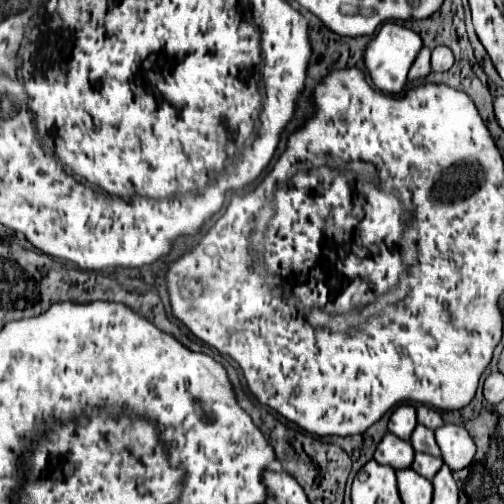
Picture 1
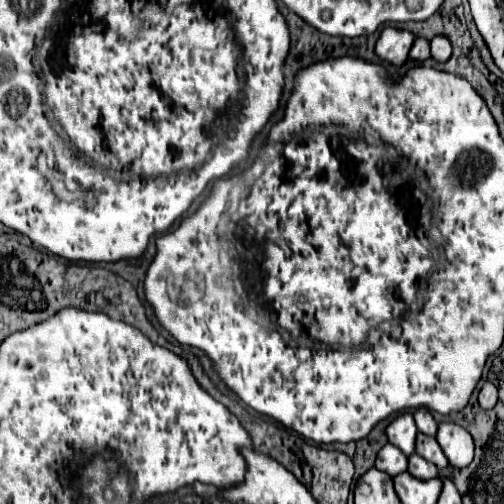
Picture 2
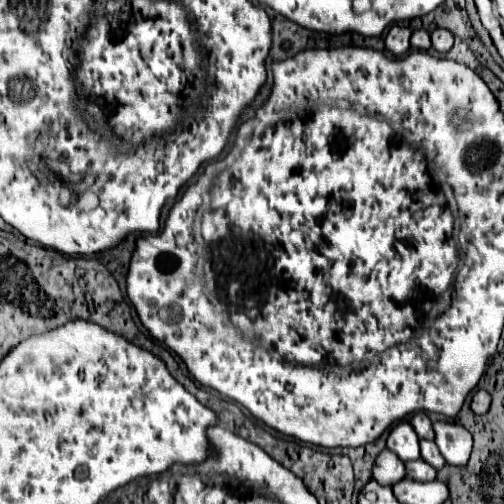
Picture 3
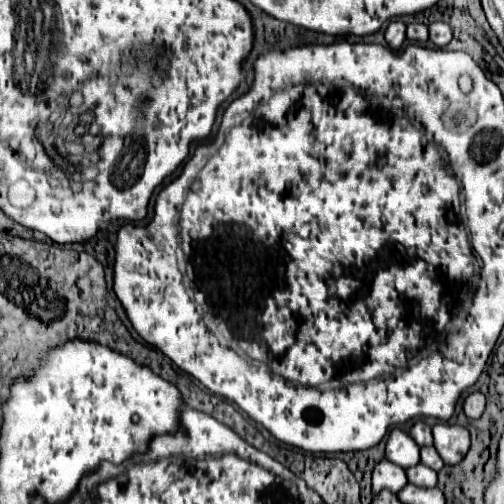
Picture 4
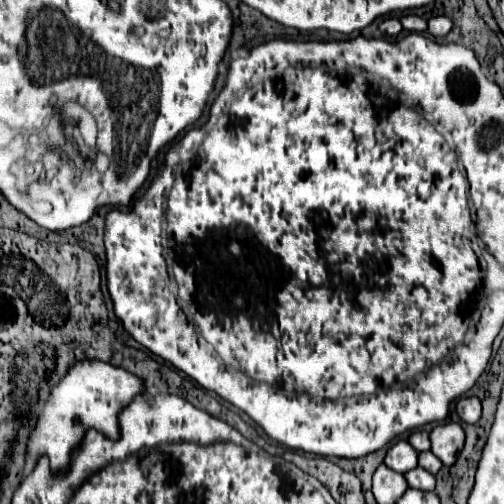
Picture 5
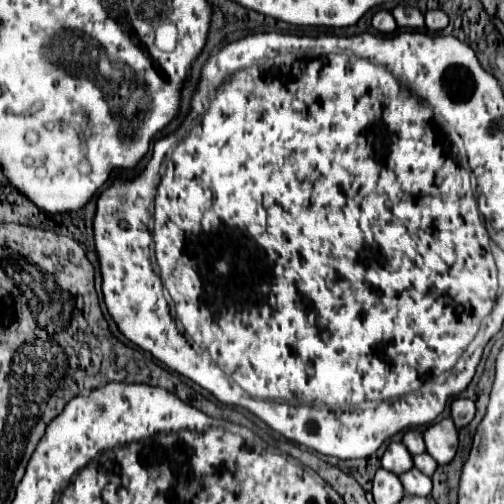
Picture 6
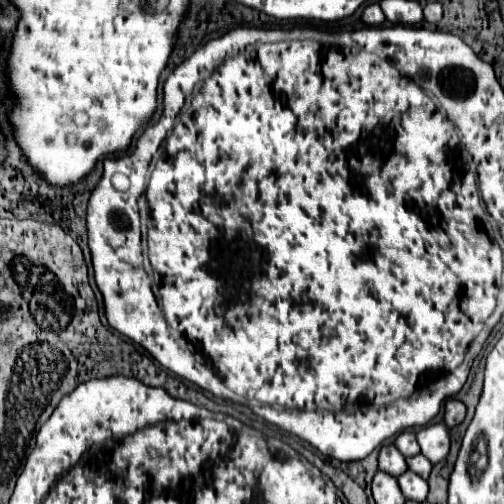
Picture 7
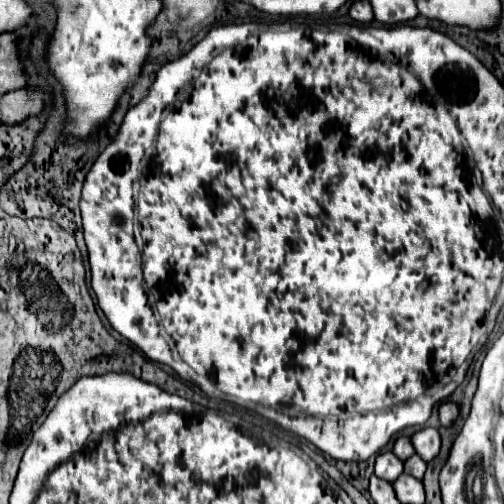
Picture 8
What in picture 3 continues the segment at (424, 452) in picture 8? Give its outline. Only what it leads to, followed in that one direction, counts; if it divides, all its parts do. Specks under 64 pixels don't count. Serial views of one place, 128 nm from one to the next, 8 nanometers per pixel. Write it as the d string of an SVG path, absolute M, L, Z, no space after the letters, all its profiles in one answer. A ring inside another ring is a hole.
M434 422L434 432L446 462L452 466L464 466L472 452L472 434L464 426L452 422Z

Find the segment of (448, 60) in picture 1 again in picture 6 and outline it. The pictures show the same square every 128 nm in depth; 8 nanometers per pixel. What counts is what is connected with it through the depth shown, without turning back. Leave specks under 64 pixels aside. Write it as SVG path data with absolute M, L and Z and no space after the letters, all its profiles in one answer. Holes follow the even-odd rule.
M432 10L432 12L426 12L424 14L426 18L426 28L432 30L432 32L438 32L438 30L444 30L448 26L448 16L442 12L442 10Z

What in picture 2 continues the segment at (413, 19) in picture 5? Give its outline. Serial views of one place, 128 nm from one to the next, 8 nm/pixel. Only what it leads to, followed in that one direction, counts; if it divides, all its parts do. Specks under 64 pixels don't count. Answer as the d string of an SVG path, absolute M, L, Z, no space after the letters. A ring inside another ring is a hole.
M416 38L414 46L412 46L412 50L410 50L410 60L414 60L414 62L424 62L424 60L428 60L428 58L430 58L430 44L428 44L428 40Z

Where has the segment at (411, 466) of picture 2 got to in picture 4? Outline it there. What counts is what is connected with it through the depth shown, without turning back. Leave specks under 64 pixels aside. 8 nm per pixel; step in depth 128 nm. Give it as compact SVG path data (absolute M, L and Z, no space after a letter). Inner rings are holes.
M416 464L416 466L408 468L406 474L408 474L408 482L412 482L416 486L426 486L426 488L436 486L436 480L438 480L436 472L424 464Z

